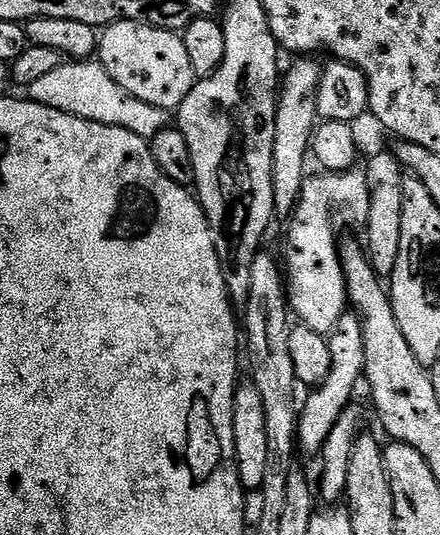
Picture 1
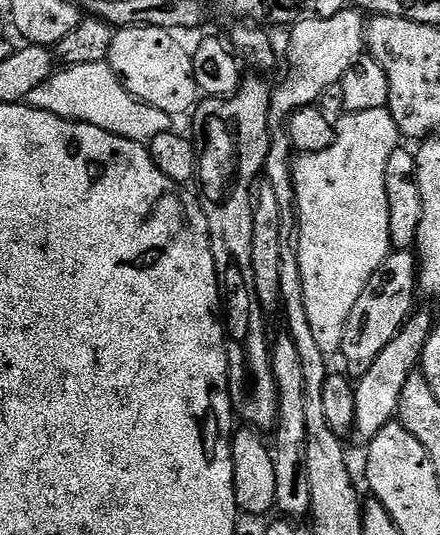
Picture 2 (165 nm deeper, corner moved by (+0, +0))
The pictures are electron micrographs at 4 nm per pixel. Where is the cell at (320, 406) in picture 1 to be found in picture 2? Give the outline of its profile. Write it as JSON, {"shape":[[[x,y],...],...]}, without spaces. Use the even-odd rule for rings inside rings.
{"shape":[[[392,250],[388,257],[370,274],[366,282],[366,290],[358,294],[358,302],[354,302],[354,310],[350,310],[350,318],[346,318],[346,330],[342,334],[342,346],[339,355],[344,356],[347,375],[358,378],[374,366],[378,354],[386,350],[386,345],[398,334],[404,321],[412,315],[417,307],[418,297],[418,261],[412,250]]]}

